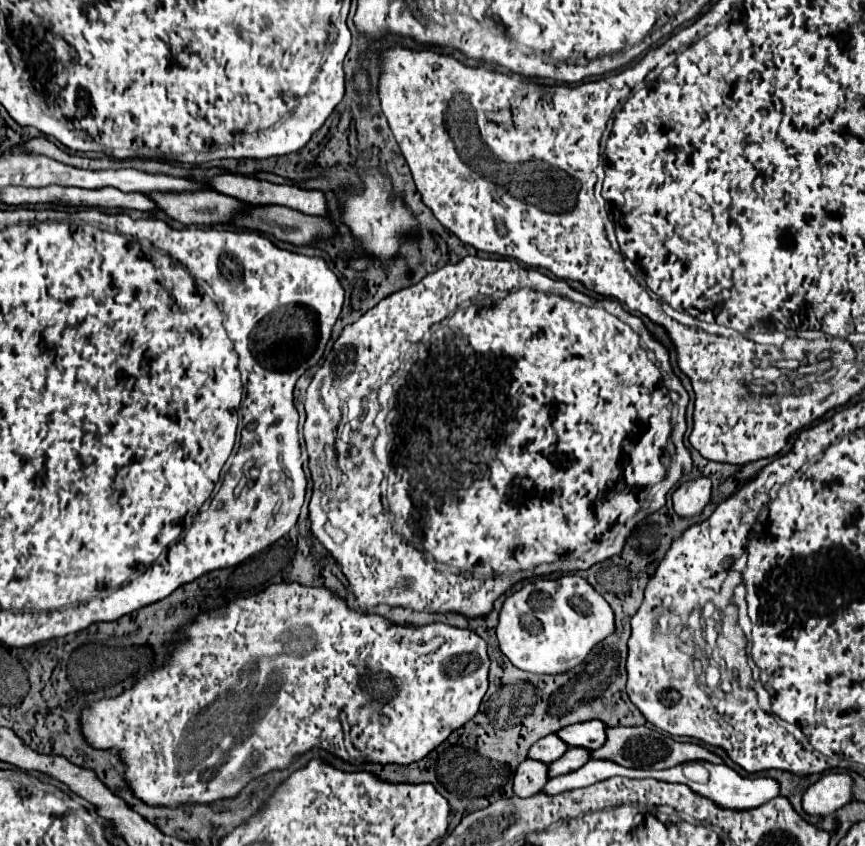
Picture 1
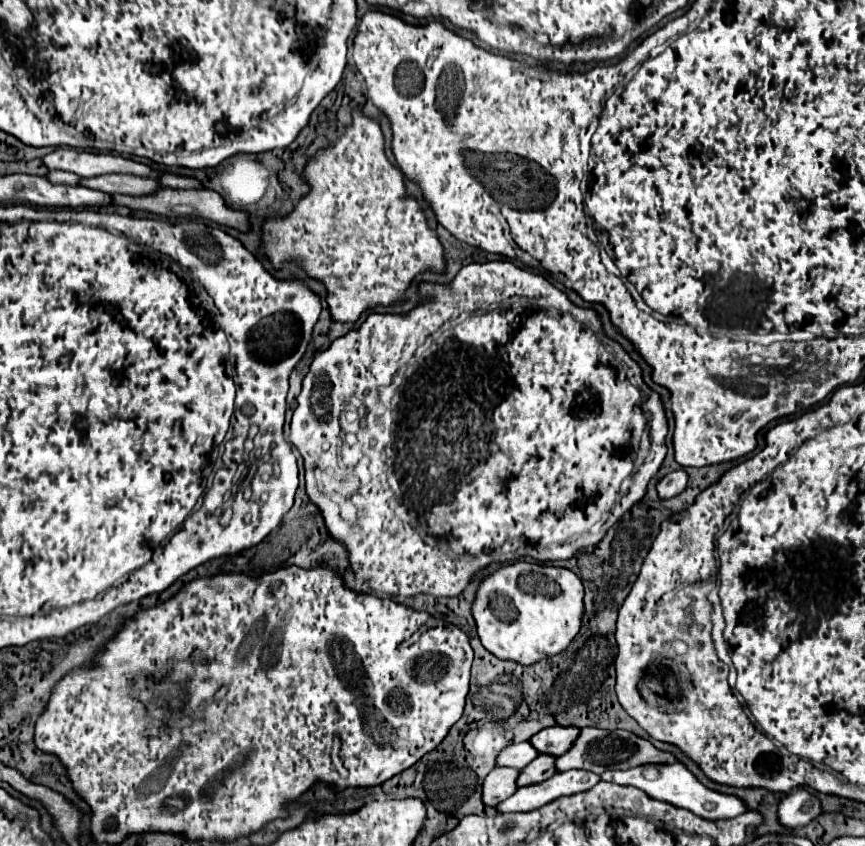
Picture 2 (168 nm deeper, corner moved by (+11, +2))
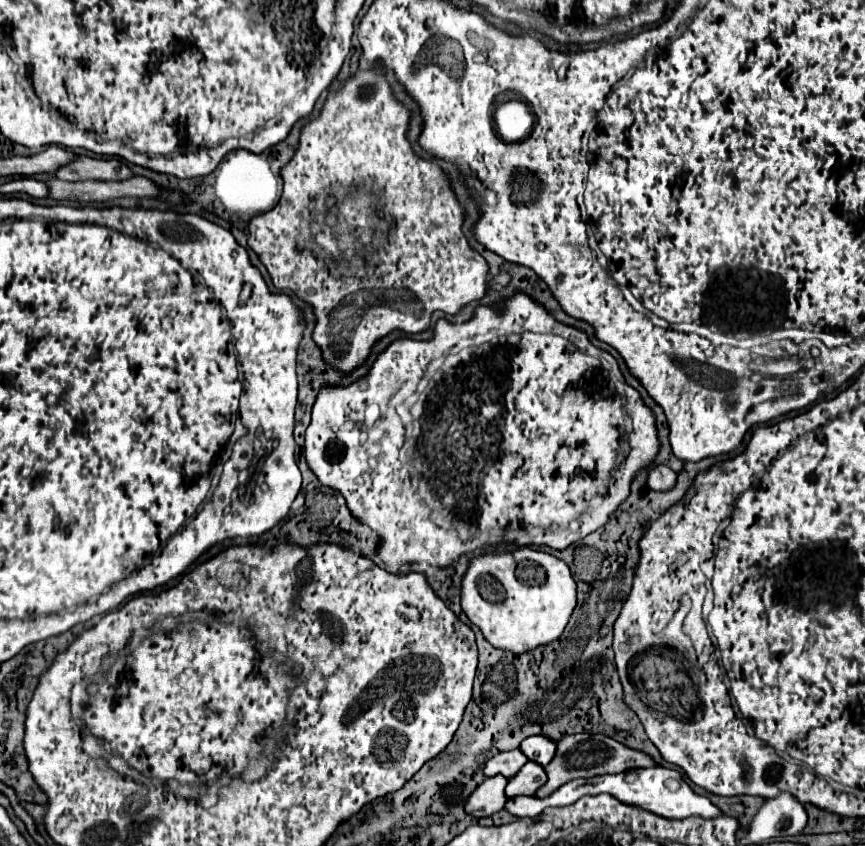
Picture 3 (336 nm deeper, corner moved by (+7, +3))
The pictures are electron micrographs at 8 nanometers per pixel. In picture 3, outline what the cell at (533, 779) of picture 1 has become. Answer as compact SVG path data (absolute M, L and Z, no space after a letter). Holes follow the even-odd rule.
M503 776L485 778L485 782L479 784L479 788L475 788L475 792L471 792L471 796L467 798L465 812L475 818L483 818L503 810L507 802L505 786L507 786L507 778Z

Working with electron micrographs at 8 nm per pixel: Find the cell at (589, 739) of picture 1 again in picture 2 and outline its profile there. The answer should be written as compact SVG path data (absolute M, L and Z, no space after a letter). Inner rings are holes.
M551 727L551 729L543 729L539 733L535 733L535 737L531 737L531 745L539 751L539 753L551 753L555 757L567 753L567 749L571 749L571 745L575 743L575 739L579 737L581 729L579 727Z

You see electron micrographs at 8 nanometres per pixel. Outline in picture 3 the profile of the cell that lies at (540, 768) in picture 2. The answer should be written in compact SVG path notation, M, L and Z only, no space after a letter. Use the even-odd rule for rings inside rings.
M527 762L509 782L505 788L505 796L507 798L515 798L515 796L533 796L537 792L537 788L541 788L545 784L547 776L543 772L543 768L535 762Z

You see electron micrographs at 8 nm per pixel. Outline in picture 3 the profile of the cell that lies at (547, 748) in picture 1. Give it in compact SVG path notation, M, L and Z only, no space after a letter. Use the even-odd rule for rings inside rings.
M509 750L509 752L501 752L497 756L493 756L491 760L487 760L483 772L485 772L485 778L491 778L491 776L505 776L507 780L513 778L521 766L527 762L527 758L523 756L521 750Z

